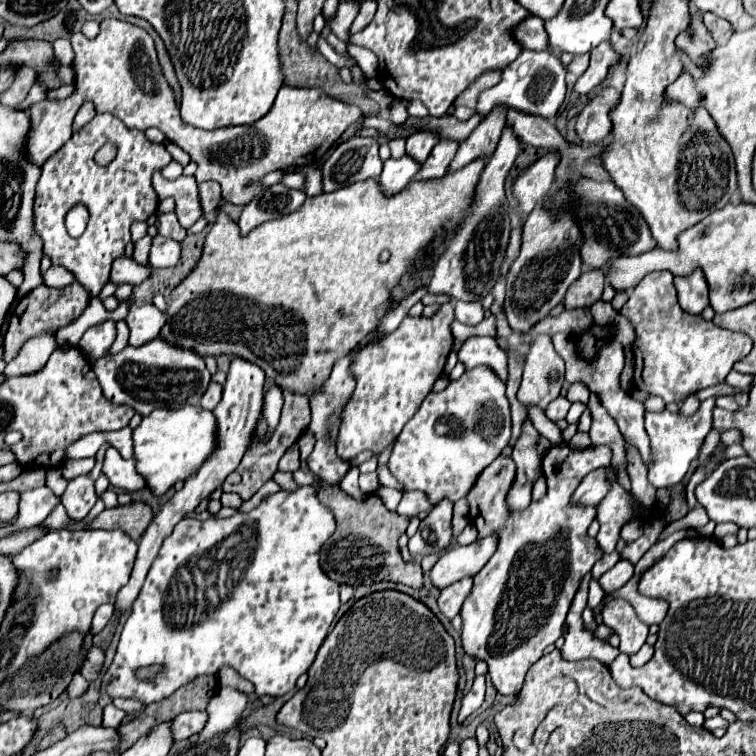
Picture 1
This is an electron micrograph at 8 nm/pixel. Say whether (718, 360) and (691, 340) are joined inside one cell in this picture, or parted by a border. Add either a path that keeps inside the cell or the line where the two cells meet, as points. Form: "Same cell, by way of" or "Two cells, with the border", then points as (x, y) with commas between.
Same cell, by way of (716, 362)

